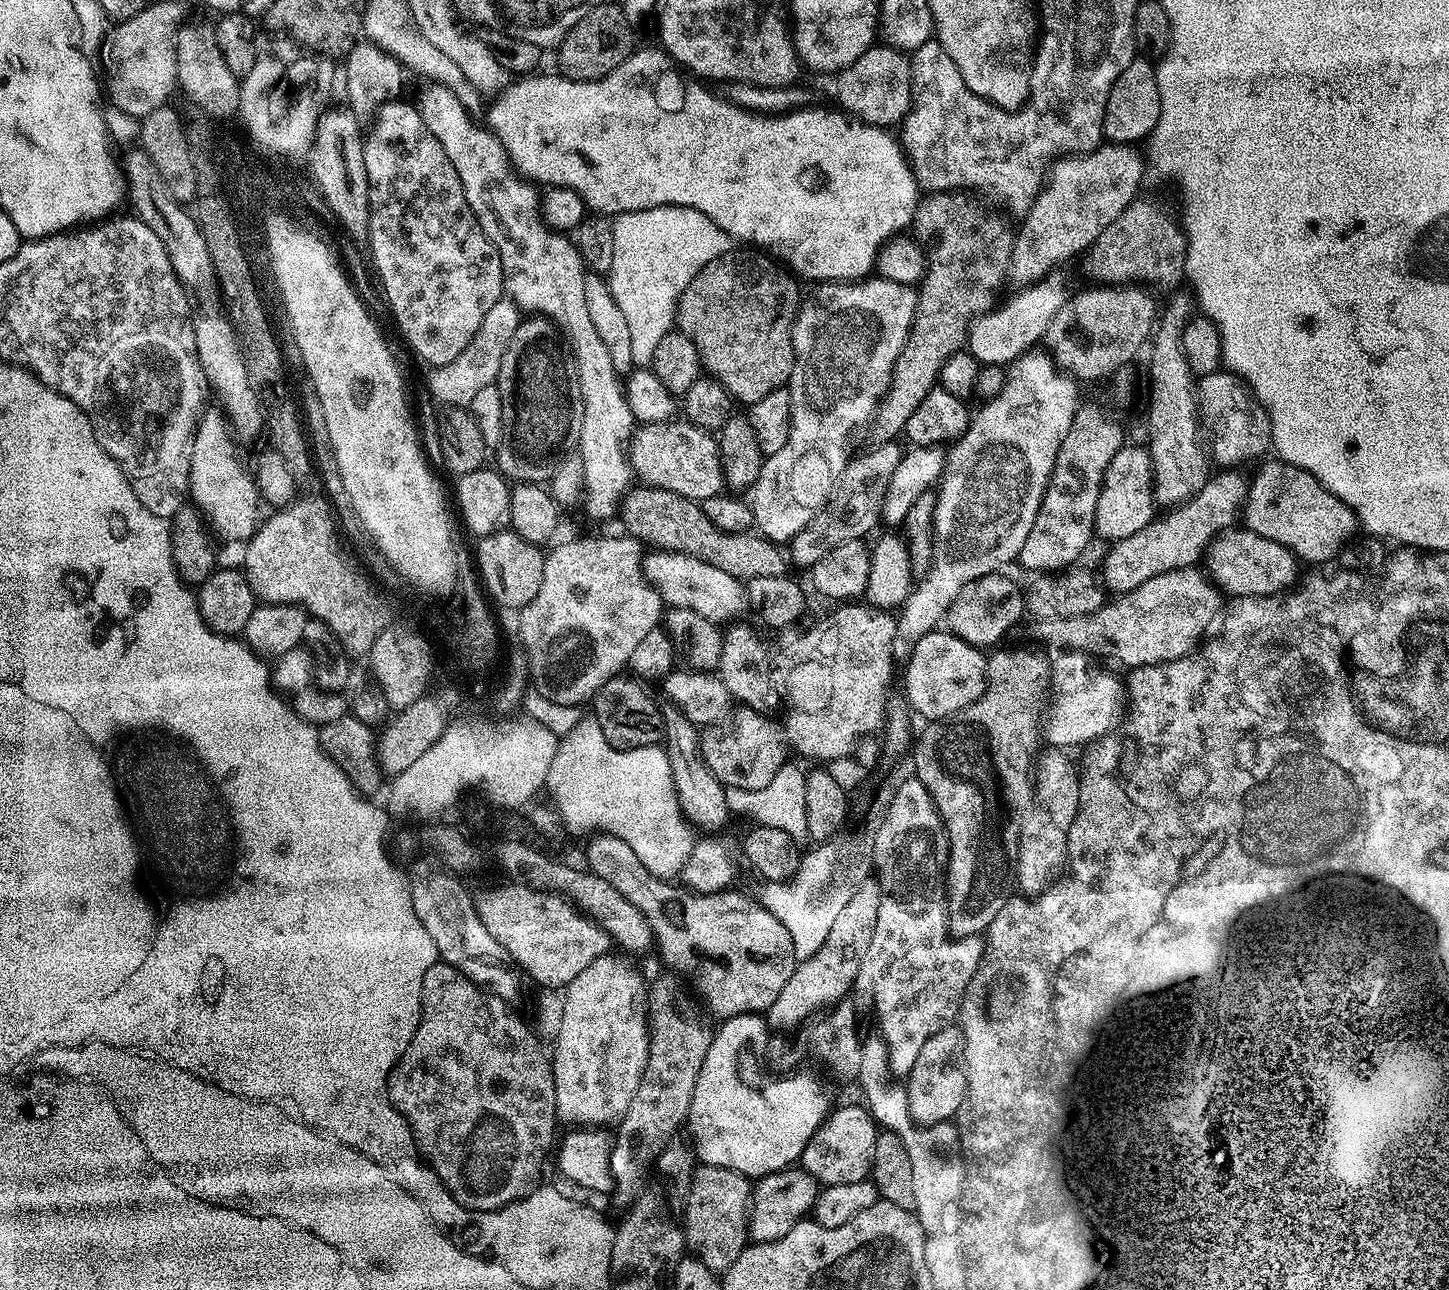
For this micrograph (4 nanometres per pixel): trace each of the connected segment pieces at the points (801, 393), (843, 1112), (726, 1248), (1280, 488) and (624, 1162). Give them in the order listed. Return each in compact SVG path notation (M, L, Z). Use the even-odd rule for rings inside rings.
M866 278L861 282L824 282L812 297L805 299L800 305L800 310L796 314L796 321L792 323L792 345L796 361L792 367L792 373L786 385L790 394L790 410L792 411L792 425L790 426L790 438L778 454L767 457L761 466L758 478L753 482L750 489L750 503L752 506L753 525L755 529L768 540L775 544L789 543L793 537L797 536L806 525L809 524L817 514L824 508L824 505L831 498L832 492L836 489L840 475L847 466L850 453L848 453L848 443L852 440L852 432L856 432L864 423L871 421L880 407L881 401L888 395L888 388L892 385L892 371L894 362L898 354L908 342L908 335L912 329L912 319L916 316L917 289L910 284L899 284L889 280L879 278Z
M848 1104L837 1112L835 1109L802 1150L799 1167L809 1172L821 1185L862 1182L869 1179L878 1125L867 1107L857 1104Z
M706 1164L697 1167L693 1171L691 1184L686 1191L688 1201L684 1204L682 1227L687 1251L695 1256L697 1260L701 1260L711 1272L723 1274L727 1268L734 1266L734 1261L738 1259L738 1254L742 1254L742 1250L747 1248L750 1243L748 1213L752 1203L753 1187L753 1181L749 1177L738 1174L729 1168L719 1168L713 1164Z
M1279 458L1264 463L1259 465L1261 468L1256 477L1251 477L1248 486L1248 500L1242 513L1248 531L1262 534L1262 538L1270 538L1270 542L1278 542L1278 546L1286 546L1297 561L1305 565L1335 561L1353 543L1355 532L1358 532L1356 515L1350 506L1334 498L1334 494L1306 470L1286 464Z
M660 976L651 981L646 1070L634 1098L630 1098L630 1106L626 1106L626 1114L615 1125L610 1156L614 1197L621 1206L631 1204L640 1195L645 1187L644 1168L652 1168L657 1163L662 1149L687 1121L694 1086L698 1086L698 1074L702 1071L702 1062L706 1062L706 1050L710 1050L713 1025L704 1020L680 1020L683 1012L684 992L674 977Z

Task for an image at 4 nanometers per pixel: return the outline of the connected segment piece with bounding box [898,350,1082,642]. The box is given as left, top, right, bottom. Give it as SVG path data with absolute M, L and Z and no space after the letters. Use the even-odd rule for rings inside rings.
M1029 350L1023 352L1017 360L1012 361L1006 368L1008 377L1002 386L1002 394L998 394L998 398L981 403L979 406L980 413L973 415L968 422L968 428L960 435L960 439L955 441L947 449L945 455L944 472L937 487L937 508L933 516L933 558L932 568L913 587L911 594L906 598L906 602L902 605L898 612L898 632L901 637L904 636L908 642L914 642L918 638L922 638L927 632L933 631L937 627L936 624L945 619L948 607L954 602L954 598L962 590L962 586L966 586L970 582L974 582L983 576L990 576L999 573L1008 563L1015 561L1022 550L1022 542L1026 542L1026 534L1030 534L1030 526L1034 526L1034 518L1038 514L1038 510L1042 506L1042 498L1048 489L1050 482L1050 474L1056 465L1058 458L1058 446L1062 446L1062 438L1066 438L1066 434L1070 434L1070 426L1074 422L1074 414L1076 409L1082 403L1080 392L1076 389L1077 381L1073 379L1068 372L1061 370L1052 356L1044 350Z

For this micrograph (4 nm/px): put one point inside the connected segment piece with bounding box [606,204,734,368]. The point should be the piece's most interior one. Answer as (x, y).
(657, 252)

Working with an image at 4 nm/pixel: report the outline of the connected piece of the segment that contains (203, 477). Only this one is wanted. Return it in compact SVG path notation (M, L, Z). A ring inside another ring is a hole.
M205 407L196 428L188 490L191 503L200 509L218 536L220 534L228 540L247 542L262 523L262 499L249 465L247 468L240 457L240 448L235 438L232 422L224 408Z

